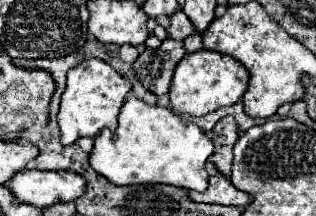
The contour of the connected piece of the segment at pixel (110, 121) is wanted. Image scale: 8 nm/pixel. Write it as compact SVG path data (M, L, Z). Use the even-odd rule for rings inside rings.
M85 60L79 66L71 68L67 74L67 88L61 96L61 108L57 114L57 122L61 128L61 144L69 146L83 136L97 136L103 128L117 128L117 114L125 102L131 84L117 74L103 60Z

